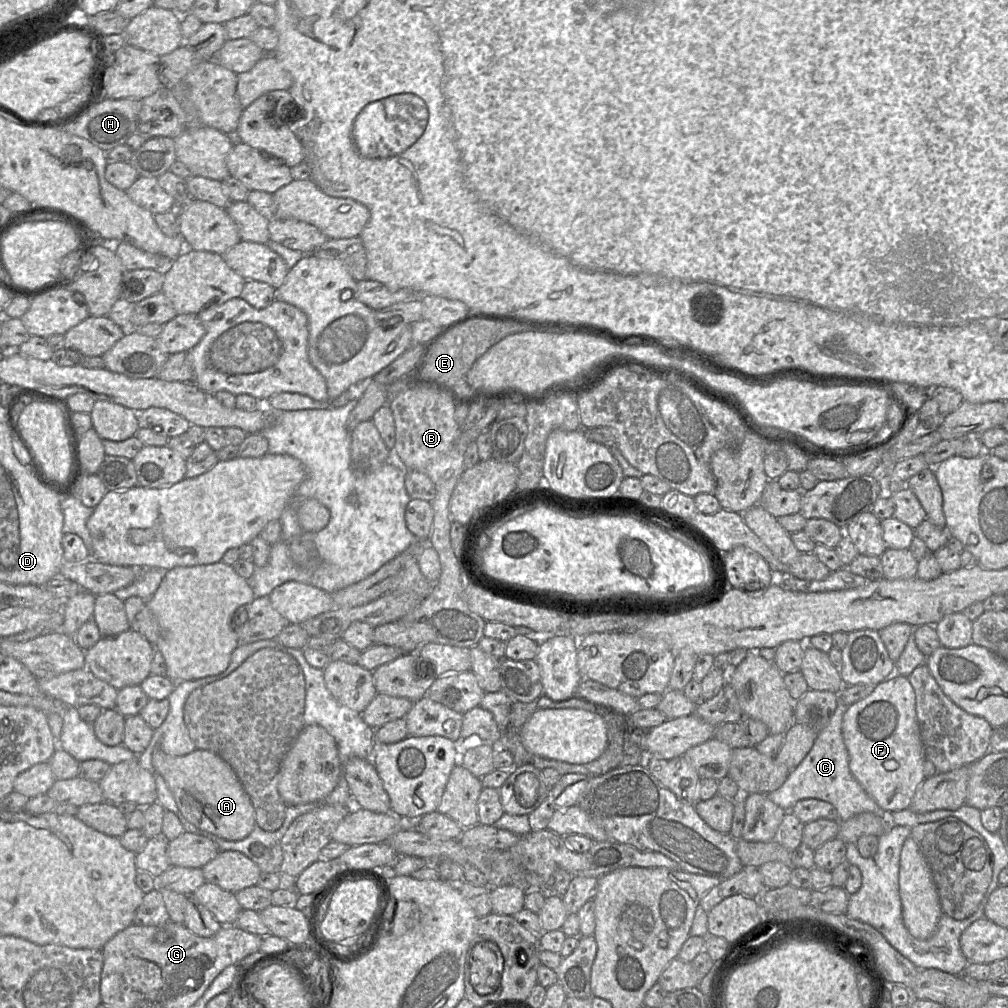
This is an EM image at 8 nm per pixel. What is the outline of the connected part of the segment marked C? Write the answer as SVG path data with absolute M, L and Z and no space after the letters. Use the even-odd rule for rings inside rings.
M838 701L834 714L828 724L817 734L811 750L802 762L790 771L780 788L767 794L768 798L777 806L790 811L800 800L818 799L829 802L836 808L839 815L838 821L846 821L863 812L887 817L887 813L867 794L850 771L849 754L842 734L843 716L848 707L842 701Z

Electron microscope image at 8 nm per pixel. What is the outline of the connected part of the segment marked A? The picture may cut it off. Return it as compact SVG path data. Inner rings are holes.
M156 747L152 764L168 784L183 816L196 827L226 840L241 840L253 830L255 810L233 768L218 754L196 749L184 756L166 754Z

